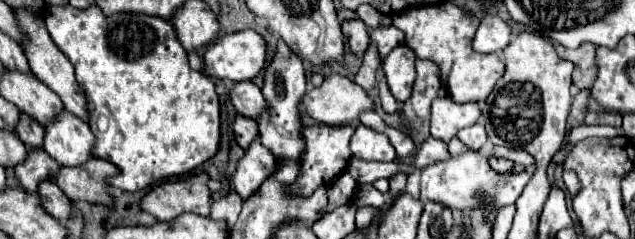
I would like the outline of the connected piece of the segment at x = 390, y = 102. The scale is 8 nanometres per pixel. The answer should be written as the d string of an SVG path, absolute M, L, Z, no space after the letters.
M380 76L380 80L378 80L378 90L380 90L380 100L382 100L384 112L396 112L396 110L398 110L398 102L396 102L396 98L388 92L388 84L386 84L384 76Z

